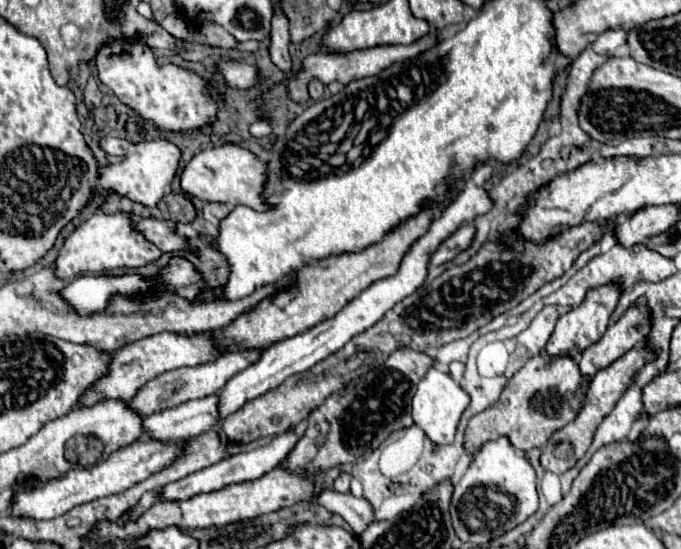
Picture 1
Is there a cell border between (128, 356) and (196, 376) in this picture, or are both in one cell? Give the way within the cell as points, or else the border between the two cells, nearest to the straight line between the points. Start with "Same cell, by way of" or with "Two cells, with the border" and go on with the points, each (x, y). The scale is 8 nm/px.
Two cells, with the border (128, 402), (139, 392), (143, 385), (147, 384), (147, 381), (175, 369), (191, 368), (216, 361), (218, 356), (221, 355), (221, 351)

